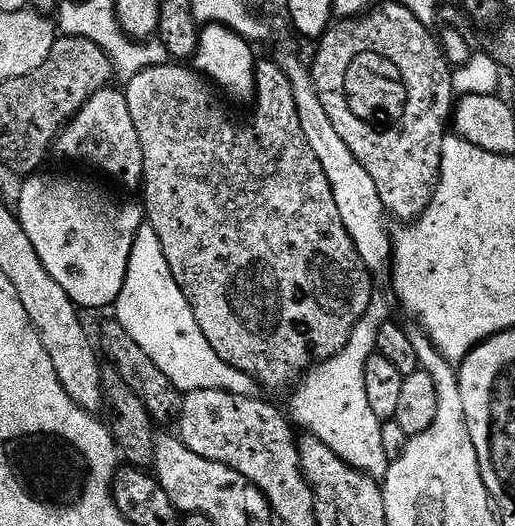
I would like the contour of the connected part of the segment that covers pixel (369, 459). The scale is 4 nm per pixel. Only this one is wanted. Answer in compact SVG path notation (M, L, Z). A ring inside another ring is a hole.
M370 308L355 324L349 343L333 358L318 362L296 383L293 394L293 414L296 425L318 438L337 458L342 458L351 468L363 472L369 478L383 480L389 471L390 460L383 452L380 435L382 422L371 412L367 404L367 387L363 384L363 368L377 348L377 333L387 314L378 308Z

